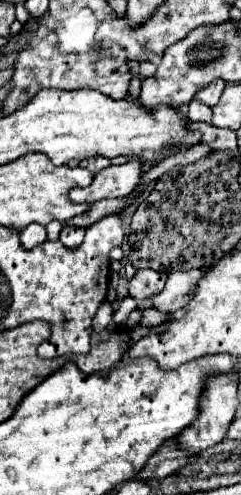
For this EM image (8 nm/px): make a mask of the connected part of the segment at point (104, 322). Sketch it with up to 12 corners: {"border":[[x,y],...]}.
{"border":[[109,300],[101,308],[93,318],[93,330],[107,328],[113,318],[113,306]]}

